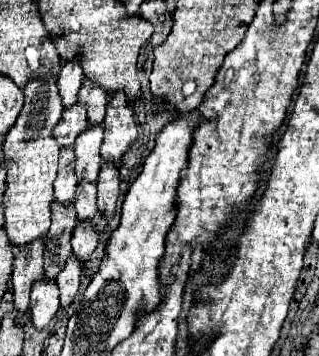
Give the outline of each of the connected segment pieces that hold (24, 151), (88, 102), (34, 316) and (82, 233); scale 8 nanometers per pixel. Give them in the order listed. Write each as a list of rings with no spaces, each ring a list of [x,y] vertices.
[[[53,76],[25,86],[25,106],[9,130],[3,142],[7,190],[3,198],[5,206],[5,232],[9,242],[17,248],[43,238],[51,226],[51,204],[53,204],[53,180],[57,176],[59,146],[53,140],[53,128],[63,114],[57,80]]]
[[[83,82],[79,90],[79,104],[87,106],[87,120],[91,126],[97,126],[105,118],[105,108],[107,108],[107,94],[93,82]]]
[[[39,280],[31,288],[31,322],[37,330],[47,328],[59,310],[59,290],[55,282]]]
[[[79,222],[75,226],[73,236],[71,236],[71,246],[73,246],[73,256],[81,264],[85,264],[91,258],[95,246],[97,246],[97,232],[91,222]]]

